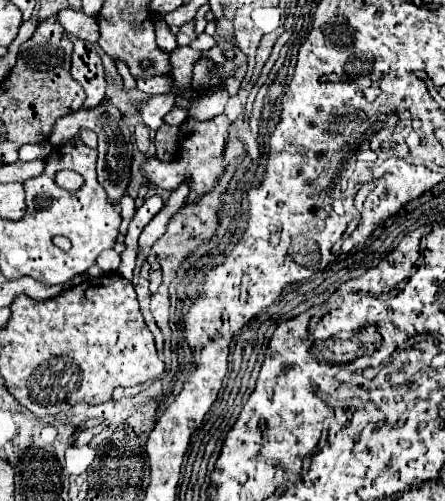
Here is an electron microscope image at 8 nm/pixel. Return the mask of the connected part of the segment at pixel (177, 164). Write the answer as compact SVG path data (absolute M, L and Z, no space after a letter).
M216 116L208 122L186 120L180 126L178 156L172 162L160 162L156 158L146 160L142 166L146 182L160 186L164 190L174 190L176 186L180 186L180 182L184 182L184 178L188 178L192 192L198 192L198 194L208 192L224 172L222 154L224 154L224 144L226 144L226 136L228 136L228 126L230 126L230 120L226 116Z

